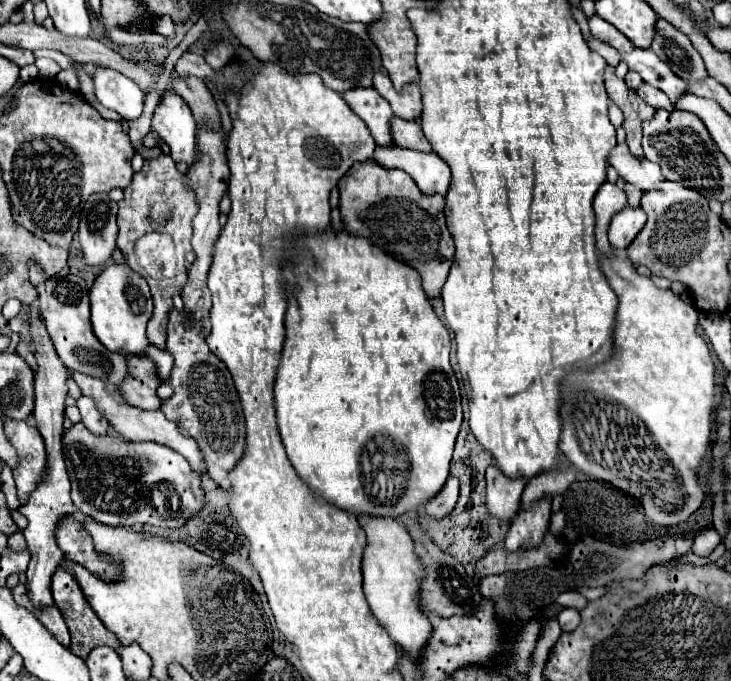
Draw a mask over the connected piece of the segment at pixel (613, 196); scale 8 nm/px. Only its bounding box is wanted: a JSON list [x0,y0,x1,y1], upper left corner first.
[594,182,626,254]

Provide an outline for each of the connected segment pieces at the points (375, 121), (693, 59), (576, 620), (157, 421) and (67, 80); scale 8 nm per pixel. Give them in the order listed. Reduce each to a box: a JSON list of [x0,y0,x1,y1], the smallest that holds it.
[[342,88,394,146],[650,18,708,80],[558,610,580,632],[72,372,206,476],[56,70,80,90]]

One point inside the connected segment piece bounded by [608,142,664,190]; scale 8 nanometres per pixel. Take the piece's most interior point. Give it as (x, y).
(646, 175)

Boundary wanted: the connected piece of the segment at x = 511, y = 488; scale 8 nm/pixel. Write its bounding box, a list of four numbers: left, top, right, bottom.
[486,464,524,520]

